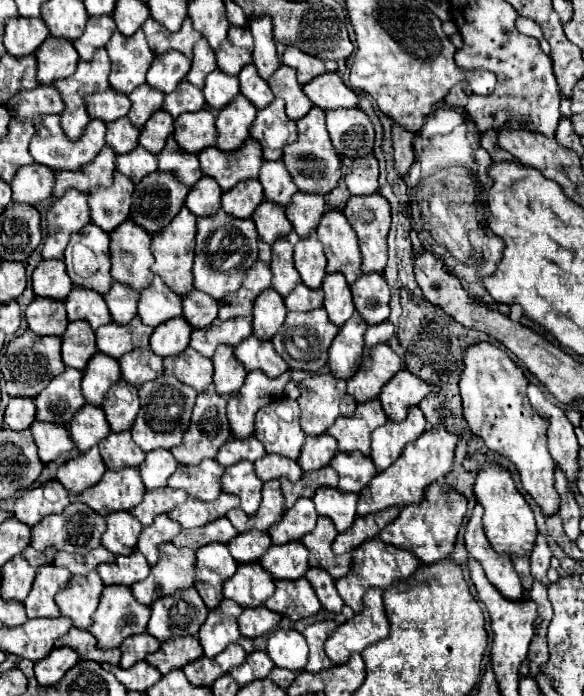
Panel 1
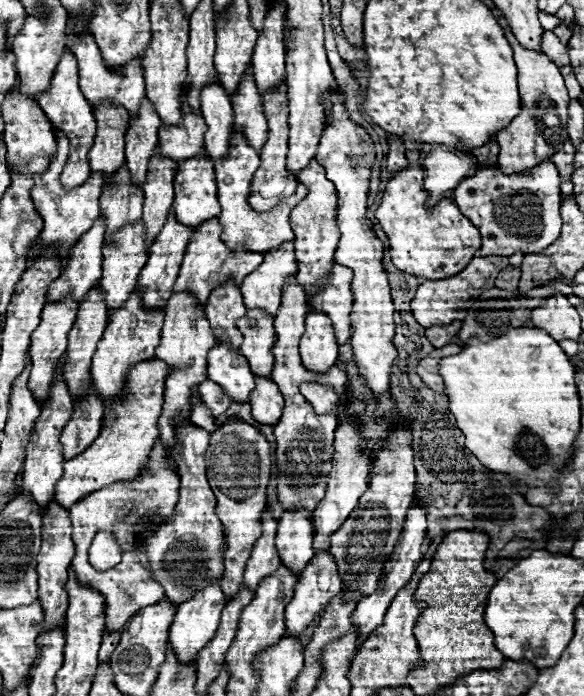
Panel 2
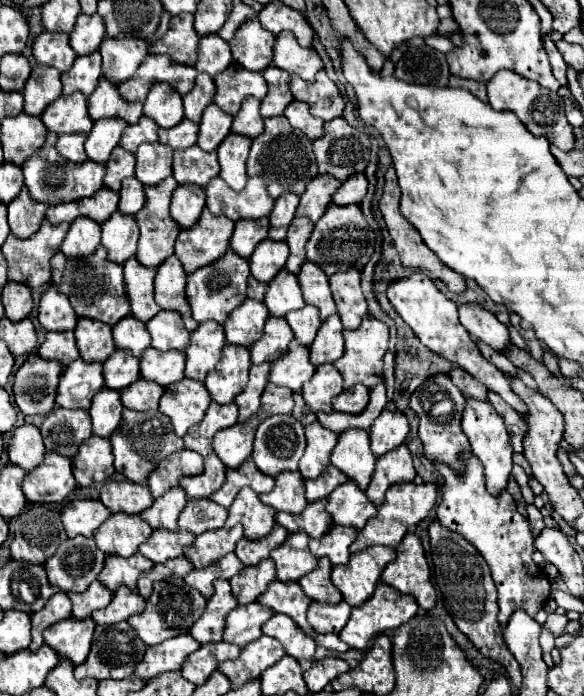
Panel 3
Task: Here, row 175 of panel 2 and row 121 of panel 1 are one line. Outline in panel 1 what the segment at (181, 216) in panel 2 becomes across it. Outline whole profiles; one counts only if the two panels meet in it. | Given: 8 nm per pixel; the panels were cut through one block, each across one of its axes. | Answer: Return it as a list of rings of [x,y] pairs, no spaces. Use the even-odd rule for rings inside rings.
[[[210,110],[180,114],[174,122],[174,140],[180,148],[192,154],[200,154],[208,146],[216,146],[214,114]]]

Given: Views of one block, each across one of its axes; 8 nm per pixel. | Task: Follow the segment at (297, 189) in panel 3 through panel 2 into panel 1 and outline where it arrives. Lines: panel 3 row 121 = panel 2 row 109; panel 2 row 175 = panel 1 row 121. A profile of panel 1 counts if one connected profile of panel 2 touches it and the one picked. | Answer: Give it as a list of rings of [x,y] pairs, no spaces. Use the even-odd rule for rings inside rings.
[[[274,98],[270,106],[258,112],[250,136],[260,142],[264,160],[282,160],[284,146],[296,142],[296,122],[288,120],[284,112],[284,100]]]

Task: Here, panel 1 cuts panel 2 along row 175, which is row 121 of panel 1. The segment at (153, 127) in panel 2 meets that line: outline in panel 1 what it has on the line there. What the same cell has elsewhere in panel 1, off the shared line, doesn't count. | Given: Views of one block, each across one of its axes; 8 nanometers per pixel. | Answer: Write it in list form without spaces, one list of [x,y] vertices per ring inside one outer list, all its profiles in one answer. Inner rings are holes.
[[[146,84],[140,86],[140,88],[136,88],[128,98],[132,100],[132,108],[130,108],[130,112],[128,112],[128,118],[130,118],[130,122],[132,122],[138,130],[142,130],[144,122],[146,122],[156,110],[160,110],[160,106],[162,106],[162,102],[164,102],[164,94],[162,94],[162,92],[156,92],[154,88],[148,88]]]

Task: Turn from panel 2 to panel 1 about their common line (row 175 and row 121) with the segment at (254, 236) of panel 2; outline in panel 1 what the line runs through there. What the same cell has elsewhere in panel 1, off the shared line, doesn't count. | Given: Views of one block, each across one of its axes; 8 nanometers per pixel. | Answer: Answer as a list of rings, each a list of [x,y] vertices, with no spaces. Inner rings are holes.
[[[240,94],[226,108],[222,108],[216,118],[218,150],[234,152],[242,148],[250,136],[250,128],[256,120],[256,112],[258,110]]]

